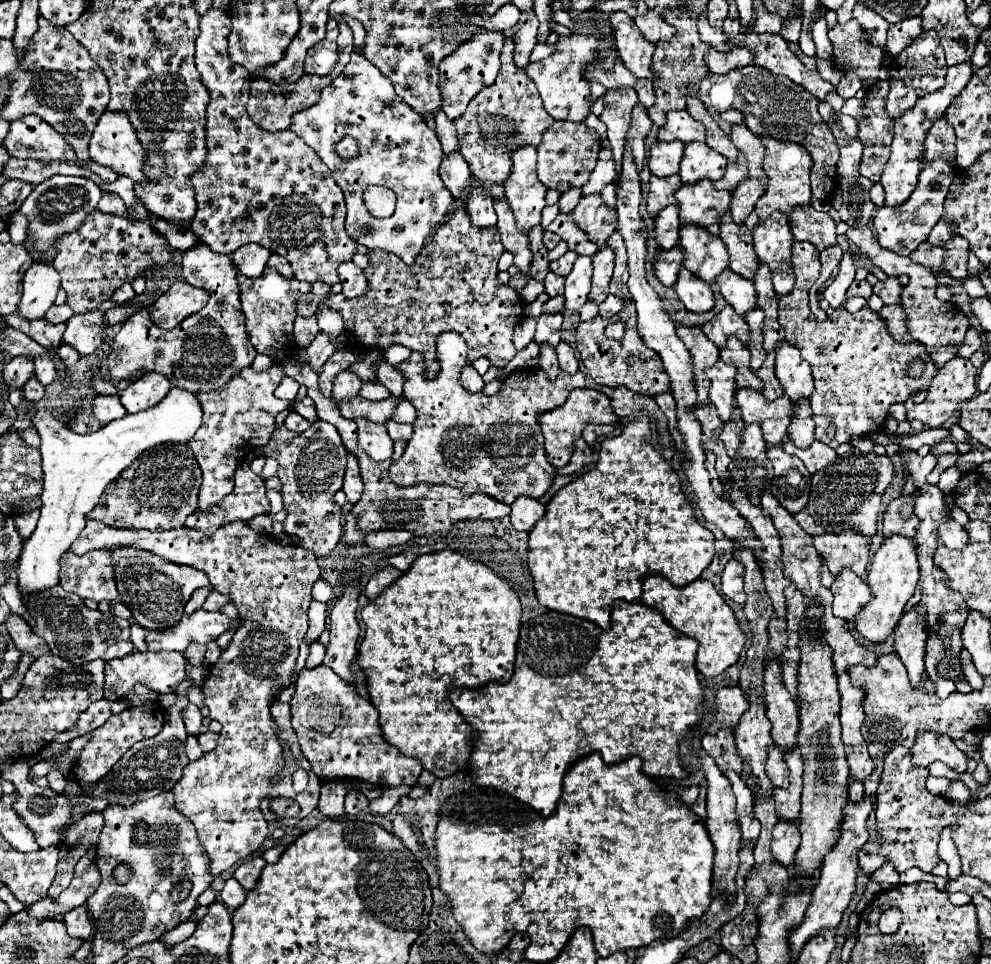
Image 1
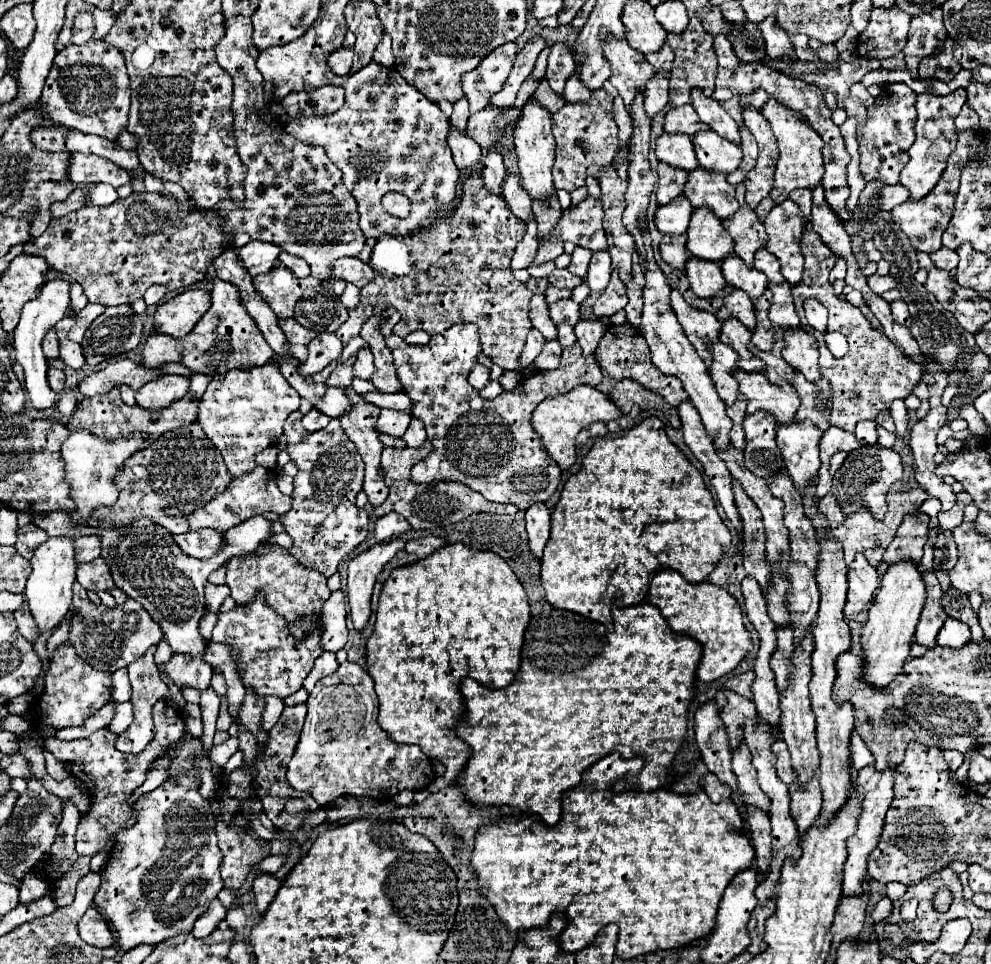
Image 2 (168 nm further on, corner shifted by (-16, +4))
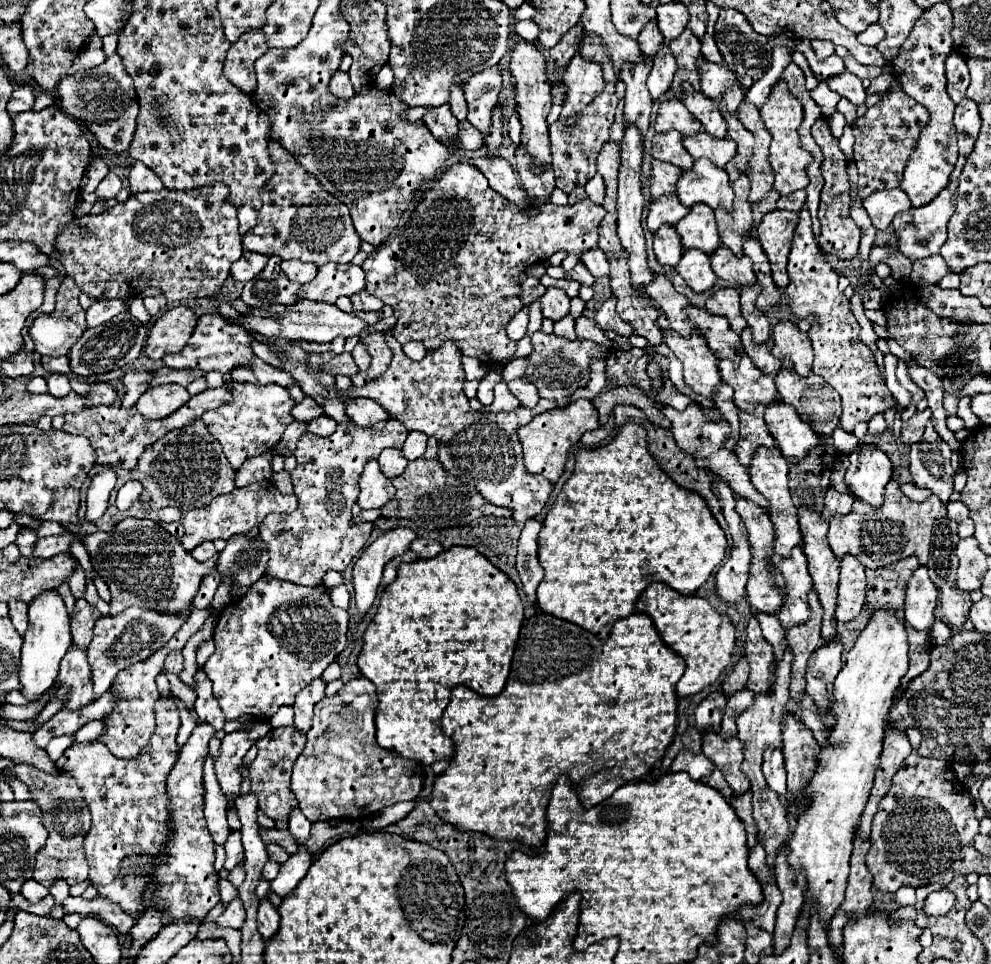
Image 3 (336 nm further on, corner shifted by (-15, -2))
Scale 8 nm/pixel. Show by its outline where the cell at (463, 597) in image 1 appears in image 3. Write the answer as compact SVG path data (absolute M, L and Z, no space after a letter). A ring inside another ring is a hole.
M453 546L435 558L401 564L397 580L385 588L379 610L365 630L365 644L357 658L361 676L377 688L379 706L375 722L379 746L427 766L437 760L451 760L455 744L439 726L451 690L463 684L482 696L498 695L509 676L521 622L523 602L517 586L475 548Z

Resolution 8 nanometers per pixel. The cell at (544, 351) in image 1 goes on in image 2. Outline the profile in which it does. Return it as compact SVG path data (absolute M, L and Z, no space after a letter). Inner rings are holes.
M562 322L558 326L558 340L562 346L572 346L576 342L576 336L574 336L574 328L568 324L568 322Z

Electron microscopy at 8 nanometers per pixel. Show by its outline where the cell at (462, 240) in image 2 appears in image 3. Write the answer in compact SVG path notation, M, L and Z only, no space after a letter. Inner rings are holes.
M471 164L451 166L439 182L427 192L419 192L415 204L407 208L397 230L377 246L363 262L367 292L393 308L397 324L393 336L405 344L409 340L421 340L427 350L439 348L447 340L455 340L465 356L479 358L483 364L503 364L515 356L517 342L507 336L509 320L523 308L519 276L525 272L525 262L541 262L551 254L563 250L567 254L581 256L583 252L597 248L599 224L605 216L605 208L593 204L589 198L579 200L573 206L545 204L539 214L527 218L527 212L519 212L509 200L503 200L491 186L479 168Z

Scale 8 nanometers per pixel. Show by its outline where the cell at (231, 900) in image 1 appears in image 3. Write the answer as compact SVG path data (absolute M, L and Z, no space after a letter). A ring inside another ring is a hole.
M235 898L227 908L225 912L217 918L217 924L219 926L229 926L229 928L241 928L246 920L246 911L243 906L243 902L239 898Z

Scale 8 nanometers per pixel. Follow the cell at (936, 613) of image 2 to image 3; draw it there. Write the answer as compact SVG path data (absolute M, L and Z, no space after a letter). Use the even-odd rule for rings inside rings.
M919 566L911 580L907 582L907 598L905 598L905 622L911 624L919 632L931 632L937 602L937 588L927 574L927 566Z

